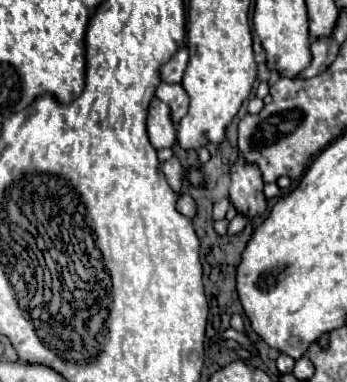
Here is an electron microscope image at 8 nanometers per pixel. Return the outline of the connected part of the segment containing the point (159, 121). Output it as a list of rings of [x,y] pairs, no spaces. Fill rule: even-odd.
[[[153,98],[147,114],[147,134],[151,144],[159,148],[171,148],[175,142],[175,128],[169,118],[169,106]]]

